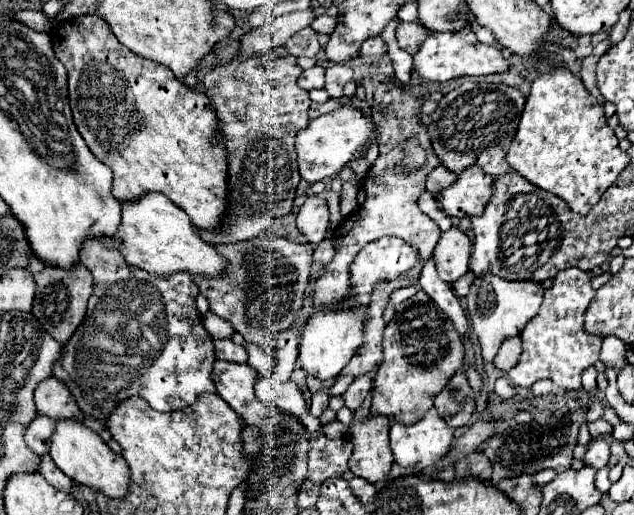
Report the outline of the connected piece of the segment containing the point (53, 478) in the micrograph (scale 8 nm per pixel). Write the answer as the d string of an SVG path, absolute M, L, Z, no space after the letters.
M49 454L41 456L41 464L37 466L37 472L39 472L51 486L55 486L55 488L59 488L59 490L65 490L65 492L71 492L73 480L71 480L69 476L65 476L63 472L59 472L59 468L53 464L53 460L51 460Z

